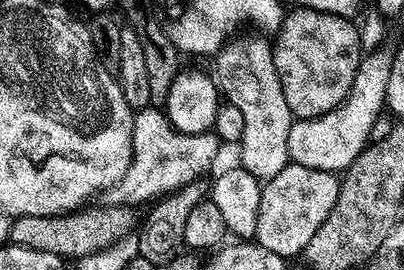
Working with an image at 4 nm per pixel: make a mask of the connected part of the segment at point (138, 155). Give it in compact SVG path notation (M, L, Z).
M140 108L135 111L132 119L132 163L126 172L124 179L120 181L118 193L121 199L134 200L151 203L159 200L166 194L172 194L176 190L181 190L186 184L195 182L205 177L204 173L216 162L216 157L220 154L222 143L215 133L207 134L187 134L178 132L168 121L167 113L160 108Z

